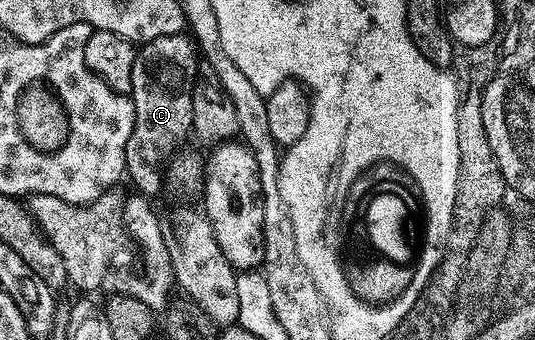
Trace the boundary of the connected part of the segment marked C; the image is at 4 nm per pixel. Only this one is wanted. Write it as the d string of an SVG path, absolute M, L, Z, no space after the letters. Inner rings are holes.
M185 32L155 38L137 48L135 66L131 70L131 99L135 106L135 126L127 138L125 176L133 179L138 193L150 198L163 188L163 169L170 156L182 145L185 135L193 131L193 94L191 81L198 75L197 48ZM149 68L153 80L149 80ZM190 79L190 80L189 80Z

